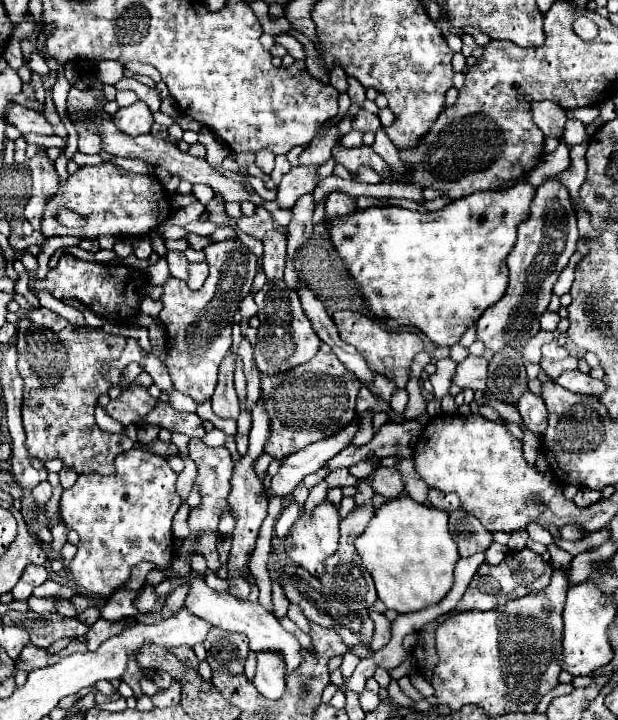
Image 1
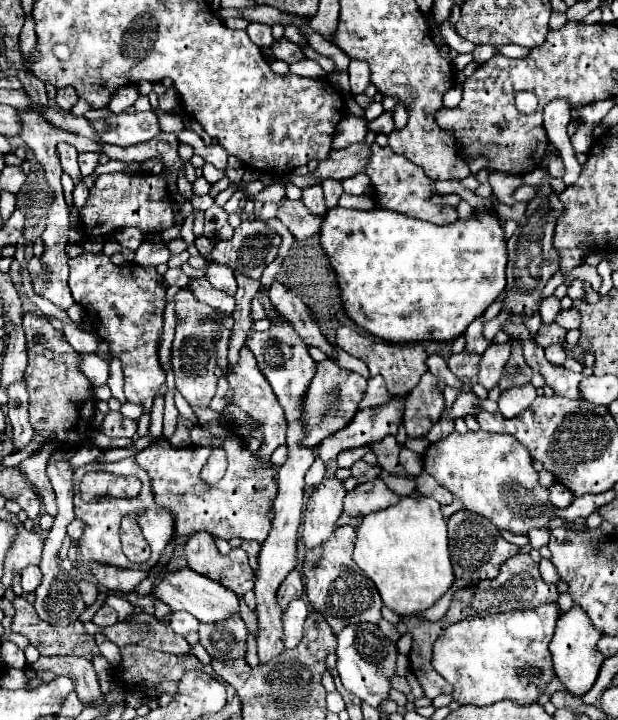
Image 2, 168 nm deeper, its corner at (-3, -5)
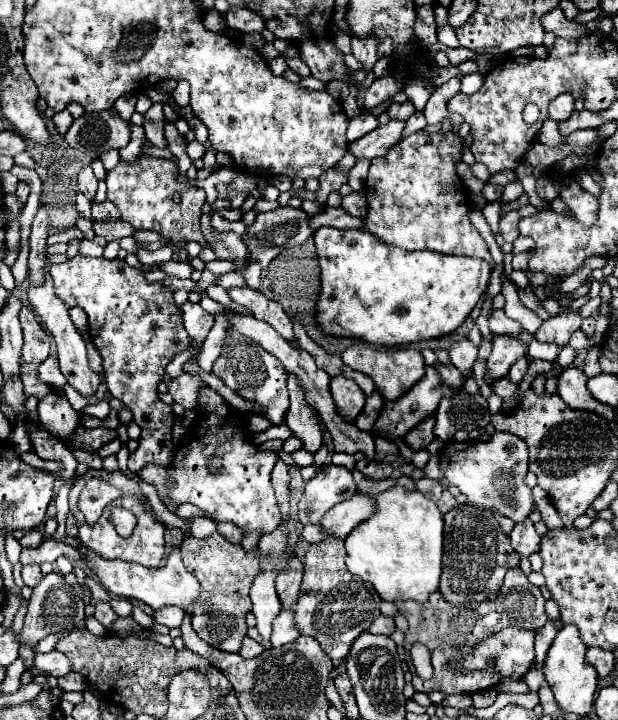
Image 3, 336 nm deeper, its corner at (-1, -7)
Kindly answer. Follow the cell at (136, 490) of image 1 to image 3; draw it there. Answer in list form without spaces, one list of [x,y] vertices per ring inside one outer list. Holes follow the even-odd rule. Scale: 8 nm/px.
[[[90,470],[88,474],[78,476],[78,478],[74,480],[72,488],[70,488],[70,512],[72,512],[74,518],[76,518],[76,524],[78,524],[78,530],[80,530],[78,540],[82,542],[82,546],[88,548],[88,550],[92,550],[94,554],[106,558],[106,560],[120,558],[120,560],[124,560],[124,562],[138,562],[138,564],[142,564],[142,566],[146,566],[146,568],[158,568],[160,562],[162,562],[162,558],[164,558],[164,532],[166,532],[166,526],[164,526],[162,522],[158,522],[158,520],[146,510],[146,506],[140,502],[140,494],[142,494],[142,492],[140,492],[138,480],[136,480],[134,476],[122,472],[122,470],[114,470],[114,472],[108,472],[108,470]],[[92,474],[106,478],[108,482],[120,486],[120,488],[126,492],[126,508],[130,508],[130,510],[136,514],[136,520],[138,520],[138,524],[136,524],[136,528],[134,528],[134,534],[132,534],[130,538],[122,538],[122,536],[116,534],[114,524],[112,524],[112,520],[110,520],[110,508],[114,508],[114,506],[106,506],[106,508],[104,508],[104,514],[98,518],[96,524],[88,524],[88,522],[84,520],[82,512],[78,510],[80,490],[82,490],[82,486],[86,484],[86,478],[92,476]]]

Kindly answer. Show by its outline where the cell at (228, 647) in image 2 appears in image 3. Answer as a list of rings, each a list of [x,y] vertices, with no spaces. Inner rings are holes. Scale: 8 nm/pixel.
[[[214,532],[210,538],[186,538],[180,544],[182,562],[188,572],[200,582],[200,604],[196,604],[196,616],[192,616],[192,628],[196,634],[214,648],[224,652],[238,652],[242,638],[246,636],[246,612],[252,610],[248,590],[252,576],[258,568],[258,550],[244,550],[242,546],[230,544],[224,536]]]

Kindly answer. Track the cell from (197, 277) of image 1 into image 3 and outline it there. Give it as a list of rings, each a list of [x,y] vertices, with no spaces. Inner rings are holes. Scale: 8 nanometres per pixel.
[[[244,286],[244,288],[228,288],[228,296],[232,298],[232,302],[250,308],[252,314],[254,314],[254,318],[272,324],[276,328],[276,332],[280,332],[286,340],[292,340],[294,338],[292,320],[280,308],[280,304],[268,300],[264,294],[252,290],[248,286]]]

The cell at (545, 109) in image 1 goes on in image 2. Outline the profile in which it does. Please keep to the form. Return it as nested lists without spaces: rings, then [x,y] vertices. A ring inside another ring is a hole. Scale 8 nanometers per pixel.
[[[556,98],[544,106],[544,128],[550,138],[550,142],[556,146],[556,150],[562,156],[564,162],[564,184],[570,186],[578,180],[580,170],[576,162],[576,152],[570,144],[570,138],[566,134],[566,126],[570,124],[570,104],[564,98]]]

